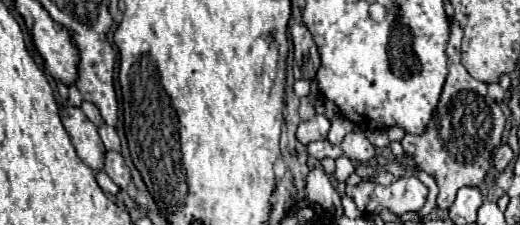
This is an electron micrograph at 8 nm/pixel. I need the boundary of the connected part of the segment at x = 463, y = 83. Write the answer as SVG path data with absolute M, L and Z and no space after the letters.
M450 17L450 41L448 41L448 77L444 83L444 91L440 97L440 103L434 111L434 117L430 121L430 127L426 133L418 137L406 135L402 139L402 147L406 153L412 155L418 169L426 171L434 177L440 195L438 195L438 207L450 209L456 191L460 187L472 187L480 185L484 181L484 175L490 165L490 155L494 147L500 143L502 131L504 131L504 113L498 107L494 99L486 93L486 83L476 81L470 77L466 67L460 61L460 41L462 41L462 27L460 23Z

